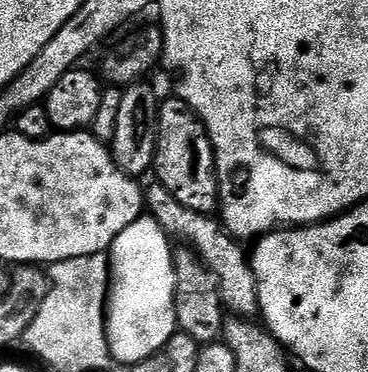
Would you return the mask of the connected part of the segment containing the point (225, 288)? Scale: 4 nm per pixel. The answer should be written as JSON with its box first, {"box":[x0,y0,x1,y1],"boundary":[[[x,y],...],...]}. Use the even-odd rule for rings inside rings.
{"box":[145,182,261,318],"boundary":[[[153,182],[153,185],[147,188],[145,202],[148,215],[159,222],[165,235],[174,241],[181,240],[177,242],[186,248],[193,249],[205,267],[211,270],[211,274],[215,276],[219,284],[221,300],[225,303],[226,309],[237,318],[256,317],[260,313],[261,303],[250,257],[241,249],[244,247],[225,231],[220,219],[191,210],[183,206],[183,202],[175,202],[173,195],[159,182]]]}

